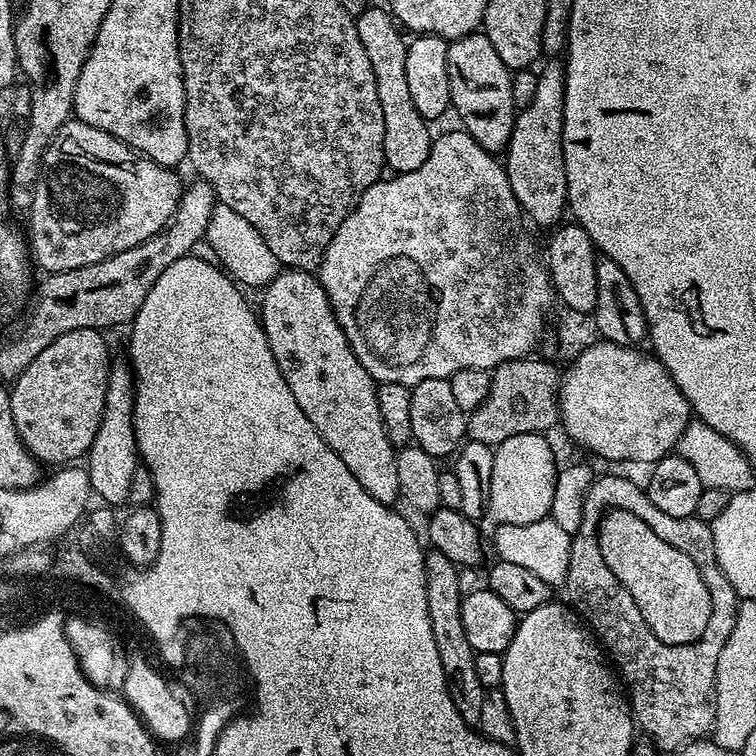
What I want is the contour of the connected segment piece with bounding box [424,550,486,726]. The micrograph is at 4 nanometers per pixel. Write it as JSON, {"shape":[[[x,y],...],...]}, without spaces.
{"shape":[[[435,550],[425,551],[424,565],[426,566],[426,606],[430,610],[430,630],[434,630],[434,646],[438,646],[438,662],[442,662],[442,674],[446,674],[446,690],[462,722],[476,726],[482,718],[486,690],[478,678],[476,652],[470,646],[470,642],[466,642],[466,630],[462,627],[461,569],[454,562],[450,562],[446,554]]]}

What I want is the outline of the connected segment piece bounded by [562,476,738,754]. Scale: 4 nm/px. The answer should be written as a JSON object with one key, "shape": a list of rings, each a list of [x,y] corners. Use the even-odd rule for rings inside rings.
{"shape":[[[604,476],[601,478],[593,479],[591,488],[587,491],[587,496],[584,499],[583,520],[581,522],[580,529],[572,537],[572,545],[570,546],[570,568],[566,570],[566,578],[562,585],[563,591],[568,591],[568,597],[566,597],[567,603],[571,605],[573,609],[586,621],[589,629],[598,637],[599,643],[606,649],[607,655],[610,657],[611,663],[614,665],[615,671],[618,673],[619,679],[622,681],[623,687],[626,689],[626,695],[628,702],[632,710],[635,723],[645,732],[647,739],[651,741],[657,749],[660,748],[668,754],[675,753],[677,748],[680,748],[683,744],[690,744],[694,740],[707,737],[712,731],[712,723],[714,722],[714,710],[716,709],[716,667],[718,666],[718,656],[722,654],[722,646],[726,646],[726,638],[730,638],[730,630],[734,630],[734,618],[736,617],[736,605],[738,603],[738,597],[734,586],[730,586],[730,582],[726,578],[726,574],[722,574],[722,570],[718,566],[716,561],[716,555],[714,554],[714,534],[712,533],[712,525],[709,521],[699,520],[696,515],[687,516],[686,518],[670,518],[670,514],[665,514],[663,510],[658,510],[658,506],[654,506],[654,502],[650,502],[647,491],[643,487],[640,488],[632,480],[627,480],[624,476]],[[609,509],[624,509],[631,514],[636,514],[638,518],[642,518],[643,522],[648,523],[651,527],[656,529],[658,535],[664,538],[665,542],[670,543],[672,546],[677,547],[678,550],[684,551],[697,563],[698,570],[701,571],[702,578],[706,582],[706,586],[709,587],[710,598],[713,602],[713,612],[710,614],[709,625],[706,626],[705,633],[700,638],[694,641],[692,644],[686,645],[664,645],[662,641],[659,641],[655,637],[655,634],[651,632],[650,626],[643,621],[642,614],[638,612],[638,608],[635,605],[634,598],[623,588],[618,578],[611,573],[610,567],[606,566],[606,562],[602,558],[602,550],[599,549],[599,538],[597,536],[597,527],[600,521],[604,518],[606,512]]]}

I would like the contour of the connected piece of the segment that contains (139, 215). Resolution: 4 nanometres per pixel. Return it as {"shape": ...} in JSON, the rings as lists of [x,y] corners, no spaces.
{"shape":[[[75,118],[68,120],[60,127],[58,134],[54,134],[50,146],[44,151],[38,186],[34,190],[34,202],[30,209],[30,256],[35,267],[37,264],[45,268],[43,271],[48,274],[76,270],[146,242],[146,238],[158,234],[172,221],[180,207],[182,183],[176,174],[173,169],[164,168],[132,151],[117,136]]]}

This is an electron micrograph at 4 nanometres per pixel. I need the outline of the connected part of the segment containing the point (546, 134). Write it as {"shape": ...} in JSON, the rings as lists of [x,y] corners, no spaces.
{"shape":[[[548,62],[538,72],[538,87],[530,106],[519,109],[506,149],[506,167],[510,190],[520,204],[520,211],[533,225],[561,223],[560,215],[566,212],[566,166],[562,150],[562,126],[564,125],[564,66],[560,62]]]}

